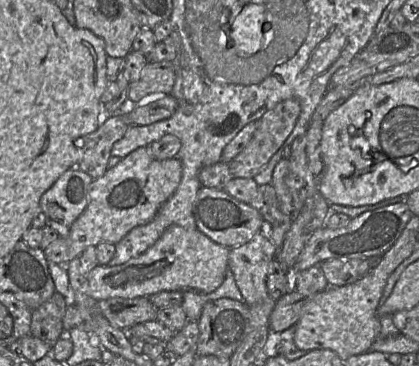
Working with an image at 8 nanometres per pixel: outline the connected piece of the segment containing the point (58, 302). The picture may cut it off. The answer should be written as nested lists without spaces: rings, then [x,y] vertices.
[[[55,292],[49,300],[32,310],[30,335],[53,347],[61,338],[68,304],[68,298]]]

